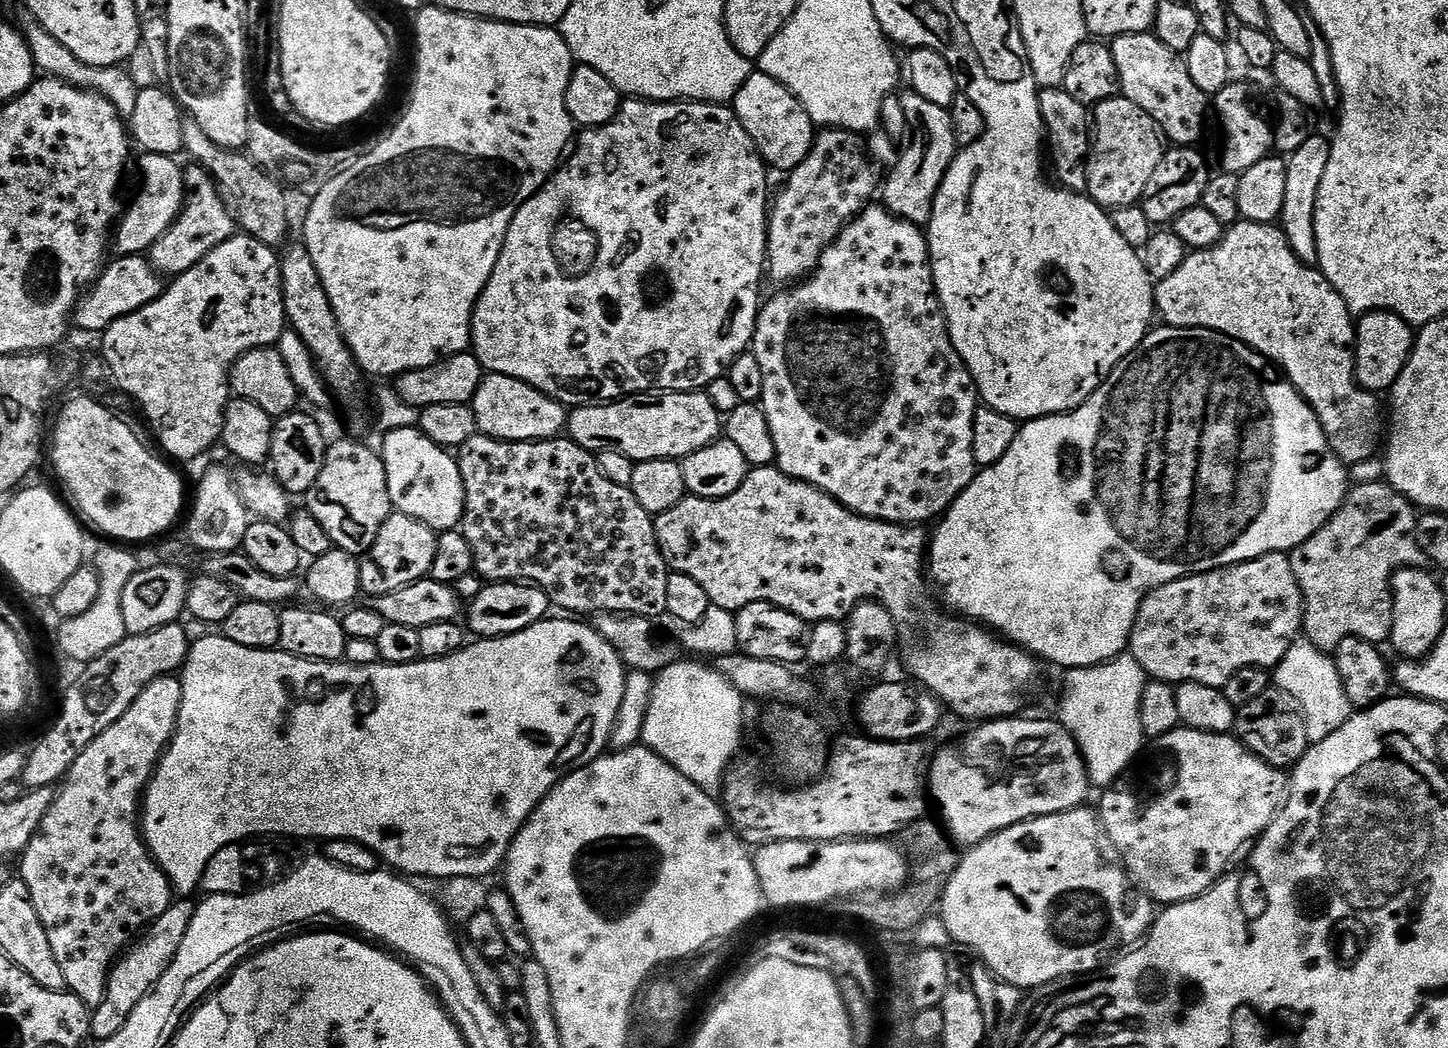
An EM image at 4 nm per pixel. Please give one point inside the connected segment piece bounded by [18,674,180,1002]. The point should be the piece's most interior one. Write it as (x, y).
(93, 883)

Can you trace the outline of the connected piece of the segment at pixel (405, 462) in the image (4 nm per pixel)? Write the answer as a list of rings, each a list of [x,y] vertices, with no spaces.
[[[419,427],[394,428],[385,431],[383,435],[384,441],[378,444],[378,451],[386,470],[386,490],[390,494],[393,509],[422,522],[437,534],[459,529],[464,513],[464,487],[459,459],[449,449],[430,442],[430,438],[426,438],[426,434],[422,434]]]

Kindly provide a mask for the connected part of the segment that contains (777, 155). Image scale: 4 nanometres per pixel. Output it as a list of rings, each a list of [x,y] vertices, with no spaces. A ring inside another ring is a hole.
[[[759,70],[753,72],[736,91],[732,109],[767,165],[791,170],[807,154],[813,137],[809,118],[797,99],[776,79]]]

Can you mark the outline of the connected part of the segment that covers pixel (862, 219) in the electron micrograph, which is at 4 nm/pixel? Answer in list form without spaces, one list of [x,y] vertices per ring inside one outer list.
[[[867,206],[861,209],[856,216],[853,216],[847,224],[837,233],[835,240],[828,245],[824,253],[820,255],[818,267],[814,274],[799,281],[795,286],[785,287],[777,296],[772,296],[761,303],[756,314],[756,326],[752,334],[752,342],[750,351],[758,364],[758,370],[762,374],[762,392],[758,401],[764,410],[764,418],[766,426],[769,427],[772,435],[774,450],[776,451],[775,467],[781,468],[786,475],[795,480],[801,480],[807,484],[812,484],[816,488],[821,488],[828,496],[833,496],[842,506],[846,506],[851,512],[856,512],[860,516],[865,516],[871,520],[881,520],[882,522],[890,522],[891,524],[903,524],[905,526],[924,526],[927,520],[935,521],[941,514],[947,512],[948,508],[956,500],[956,495],[967,486],[974,475],[974,465],[972,462],[972,418],[978,407],[978,396],[974,391],[972,375],[968,369],[964,367],[964,363],[960,361],[960,356],[954,350],[954,346],[948,337],[948,328],[945,326],[941,313],[938,311],[938,301],[936,293],[932,287],[932,265],[928,263],[928,238],[922,231],[921,225],[911,224],[909,220],[902,220],[889,212],[883,206]]]

